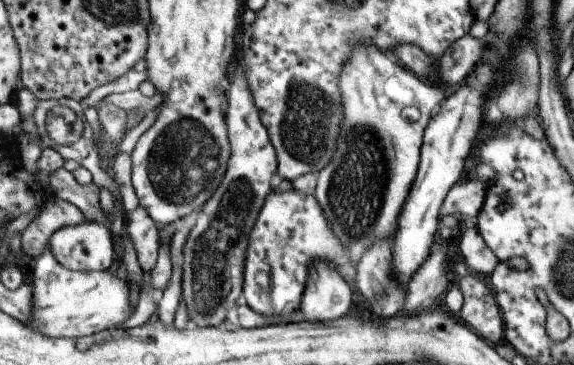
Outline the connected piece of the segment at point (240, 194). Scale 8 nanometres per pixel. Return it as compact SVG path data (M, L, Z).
M243 62L235 68L234 78L230 87L230 104L227 106L227 123L229 124L229 137L233 155L230 159L230 168L221 187L210 198L209 202L198 212L197 221L190 229L186 242L183 245L183 273L182 294L185 301L190 323L200 327L218 327L226 320L230 306L236 304L245 287L245 266L251 232L256 226L268 195L273 192L277 179L278 155L277 148L273 145L269 130L261 119L261 112L254 100L253 90L245 76Z

